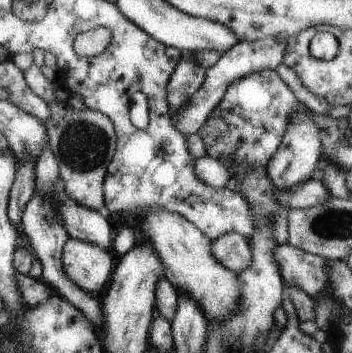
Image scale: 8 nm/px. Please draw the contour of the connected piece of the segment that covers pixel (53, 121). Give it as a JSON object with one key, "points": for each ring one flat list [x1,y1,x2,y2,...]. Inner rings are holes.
{"points":[[32,63,22,73,29,89,49,107,49,119,45,121,44,127,65,194,77,205,103,212,103,178,116,148,116,133,111,119,91,109,72,109,65,100,55,97,53,82,47,80,35,64]]}

